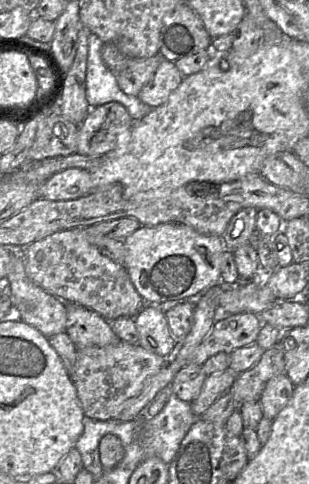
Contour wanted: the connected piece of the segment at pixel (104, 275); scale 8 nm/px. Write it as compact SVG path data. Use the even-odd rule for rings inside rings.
M119 218L84 228L75 228L56 232L44 239L35 241L23 248L23 260L27 276L47 293L56 296L66 303L75 303L98 313L111 322L120 317L134 318L146 305L133 286L124 266L104 256L93 244L90 237L105 236L111 239L124 239L138 230L141 224L134 218Z

